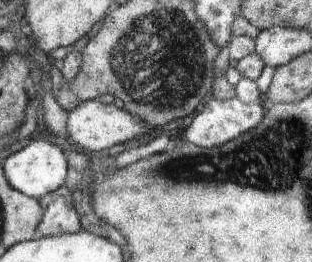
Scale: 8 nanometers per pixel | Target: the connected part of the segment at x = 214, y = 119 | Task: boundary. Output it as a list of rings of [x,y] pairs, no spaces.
[[[214,97],[209,99],[205,107],[193,116],[189,127],[182,129],[181,133],[188,143],[201,145],[201,147],[213,147],[213,145],[221,145],[243,135],[245,131],[253,129],[263,120],[263,109],[259,107],[259,103],[243,103],[236,97],[229,100],[219,100]]]

